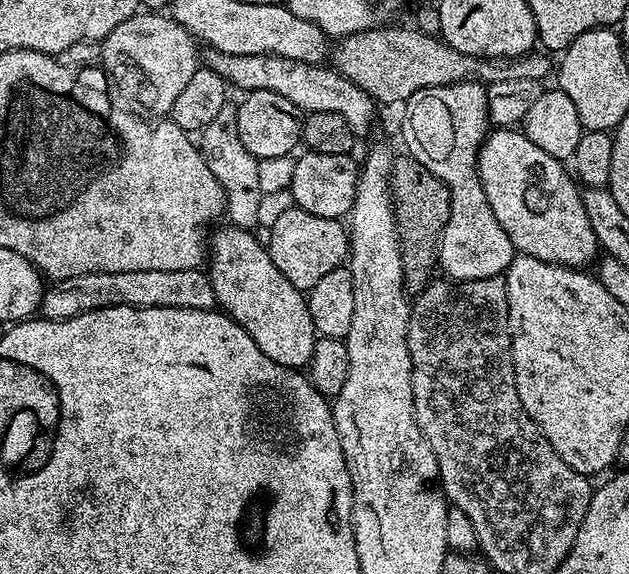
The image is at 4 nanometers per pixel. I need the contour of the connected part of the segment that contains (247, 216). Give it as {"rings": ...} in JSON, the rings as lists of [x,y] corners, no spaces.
{"rings":[[[229,103],[204,127],[200,133],[198,146],[203,160],[222,185],[225,198],[225,212],[229,222],[236,227],[255,230],[258,224],[258,208],[263,195],[258,180],[258,160],[243,145],[238,135],[237,106]]]}

